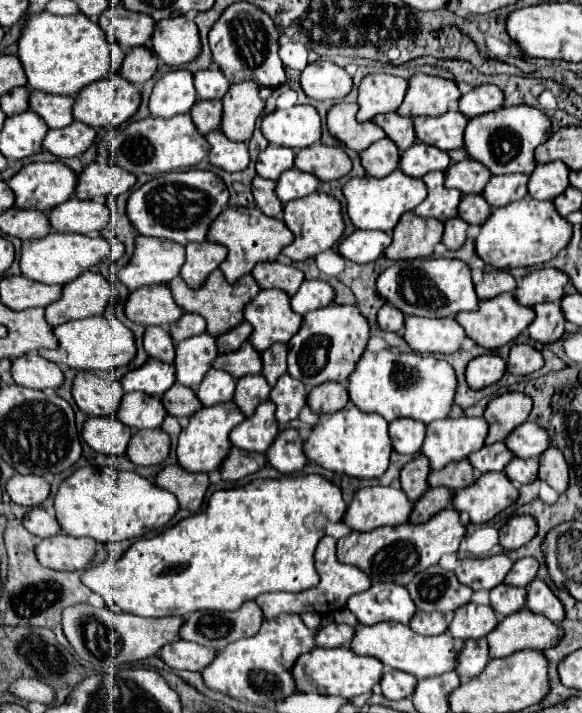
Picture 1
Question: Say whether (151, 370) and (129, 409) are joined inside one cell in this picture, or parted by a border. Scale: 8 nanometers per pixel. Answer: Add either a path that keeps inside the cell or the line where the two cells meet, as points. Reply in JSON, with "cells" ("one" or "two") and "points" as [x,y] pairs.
{"cells":"two","points":[[125,392],[137,391],[142,393],[148,393],[148,395],[153,395],[154,397],[159,398]]}

